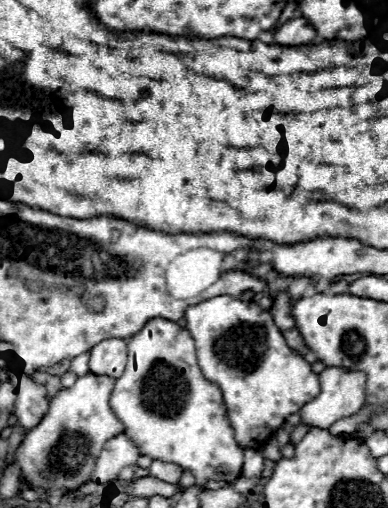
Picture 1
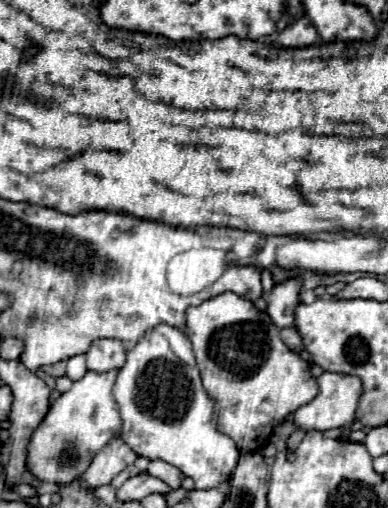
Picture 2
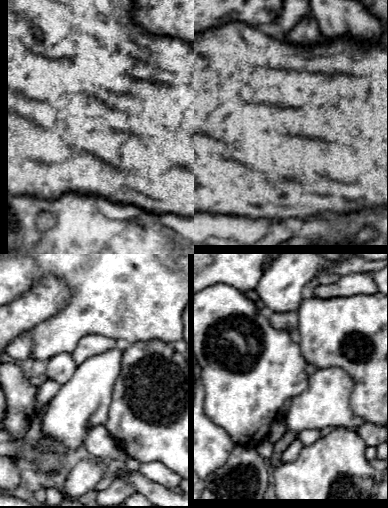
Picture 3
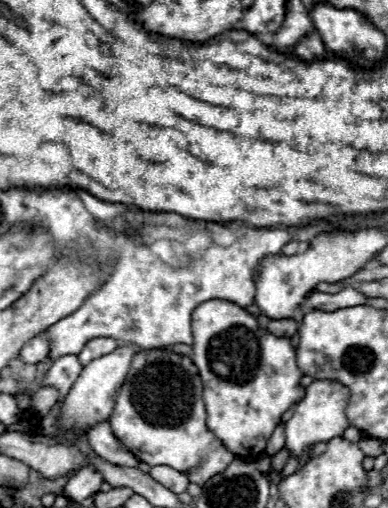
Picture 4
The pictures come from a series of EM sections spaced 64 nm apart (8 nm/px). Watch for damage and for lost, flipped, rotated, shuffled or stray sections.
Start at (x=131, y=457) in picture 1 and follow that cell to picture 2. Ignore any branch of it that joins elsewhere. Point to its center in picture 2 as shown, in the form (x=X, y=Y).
(x=117, y=455)

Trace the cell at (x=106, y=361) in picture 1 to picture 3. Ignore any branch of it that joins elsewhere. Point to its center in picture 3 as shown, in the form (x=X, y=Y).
(x=89, y=346)

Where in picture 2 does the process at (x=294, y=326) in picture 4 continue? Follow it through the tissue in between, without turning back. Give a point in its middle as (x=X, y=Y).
(x=291, y=336)

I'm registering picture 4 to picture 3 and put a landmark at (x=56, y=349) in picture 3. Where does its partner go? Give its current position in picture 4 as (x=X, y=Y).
(x=63, y=351)

